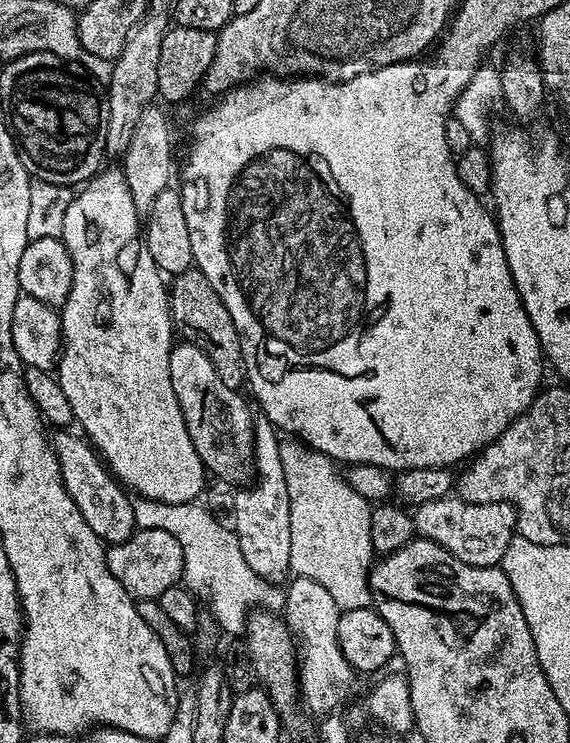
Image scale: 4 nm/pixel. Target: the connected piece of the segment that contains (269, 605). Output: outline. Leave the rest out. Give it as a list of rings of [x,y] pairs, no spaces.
[[[136,496],[132,505],[137,529],[161,528],[166,530],[166,534],[174,534],[174,538],[178,538],[184,559],[183,583],[201,601],[208,600],[208,608],[212,611],[209,612],[211,619],[225,633],[243,633],[246,617],[253,610],[283,609],[284,592],[270,581],[258,578],[258,574],[246,566],[246,558],[242,558],[235,531],[229,525],[227,528],[226,525],[219,524],[203,508],[203,503],[167,504],[145,496]]]

